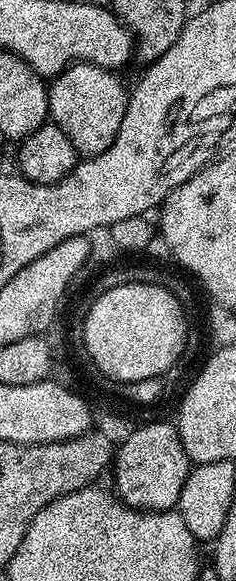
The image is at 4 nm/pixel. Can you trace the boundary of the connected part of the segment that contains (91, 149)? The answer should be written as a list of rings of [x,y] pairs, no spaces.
[[[78,63],[64,69],[60,75],[52,78],[48,86],[49,117],[52,124],[57,125],[71,139],[82,158],[94,157],[111,143],[115,143],[115,135],[119,135],[119,127],[123,123],[127,89],[121,86],[116,72],[98,65]]]

